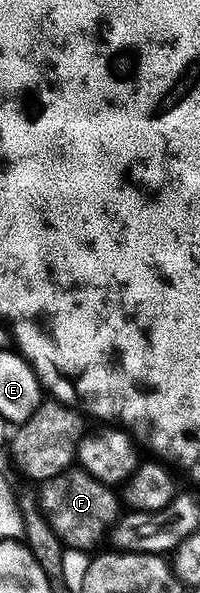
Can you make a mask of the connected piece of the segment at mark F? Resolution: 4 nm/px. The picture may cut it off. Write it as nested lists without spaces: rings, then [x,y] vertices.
[[[72,466],[67,471],[42,481],[40,488],[43,489],[39,492],[37,507],[68,548],[98,549],[98,544],[108,539],[121,516],[121,500],[116,489],[112,485],[101,483],[78,466]]]

